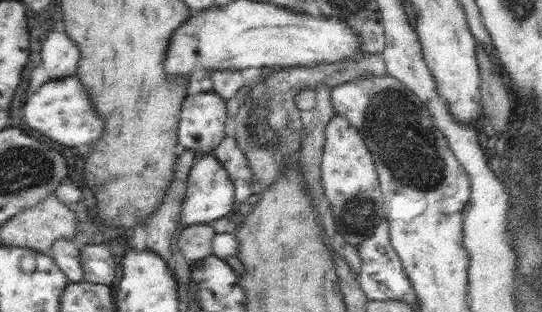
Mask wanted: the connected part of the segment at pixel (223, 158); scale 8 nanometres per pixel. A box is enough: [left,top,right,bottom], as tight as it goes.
[214,135,253,208]

